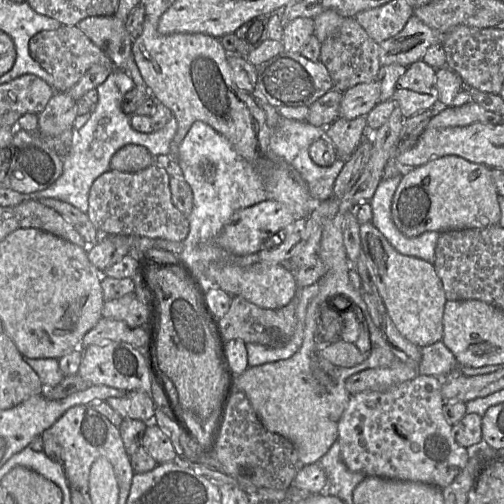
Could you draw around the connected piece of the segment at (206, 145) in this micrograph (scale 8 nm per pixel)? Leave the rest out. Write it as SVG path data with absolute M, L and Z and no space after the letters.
M192 124L178 148L177 162L182 178L193 192L193 208L187 216L189 233L184 248L212 244L232 215L243 208L268 199L264 180L255 166L245 160L226 137L208 124Z

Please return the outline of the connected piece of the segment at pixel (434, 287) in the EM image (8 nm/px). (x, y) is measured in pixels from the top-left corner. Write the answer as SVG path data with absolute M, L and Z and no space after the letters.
M372 222L360 224L360 239L368 270L398 332L421 348L440 341L447 298L434 264L398 252Z

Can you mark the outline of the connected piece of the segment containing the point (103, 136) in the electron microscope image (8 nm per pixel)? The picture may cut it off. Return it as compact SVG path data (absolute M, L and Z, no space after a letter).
M130 86L121 91L121 105L118 100L107 100L105 108L101 108L99 103L90 113L87 122L79 129L75 130L74 144L63 158L63 169L59 178L47 188L26 194L26 200L36 200L42 198L53 198L66 202L82 213L88 210L88 196L93 182L103 173L110 170L110 161L112 156L123 146L127 144L140 145L145 147L151 155L156 158L159 155L168 155L170 153L170 144L177 131L177 121L174 116L168 120L166 125L154 132L141 133L134 130L130 124L130 115L122 110L122 102L127 92L135 88Z

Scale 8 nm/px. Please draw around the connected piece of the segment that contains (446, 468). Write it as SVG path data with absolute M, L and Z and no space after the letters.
M419 374L385 391L354 394L338 423L337 442L347 468L367 477L421 482L444 489L466 466L472 450L459 445L443 414L440 378Z

